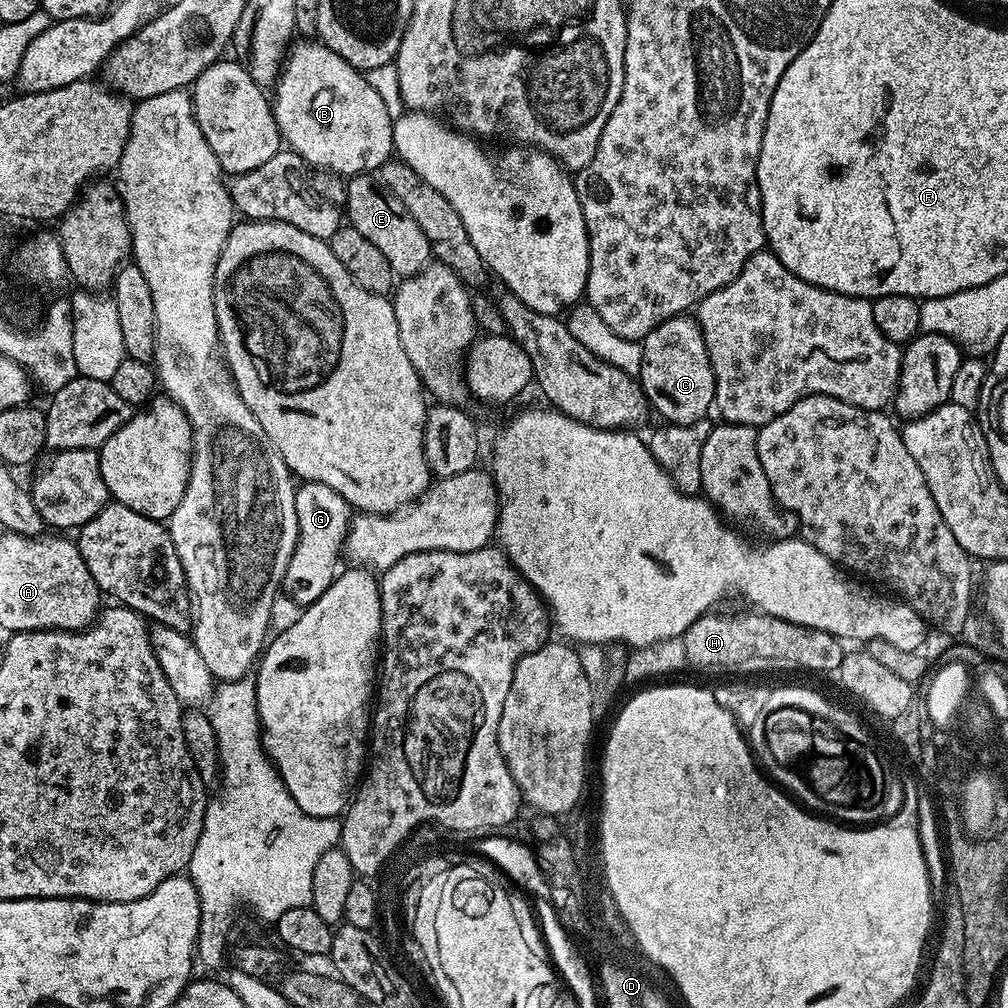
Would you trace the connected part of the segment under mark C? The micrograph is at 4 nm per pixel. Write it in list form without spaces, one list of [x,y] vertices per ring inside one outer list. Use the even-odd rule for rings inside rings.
[[[654,326],[654,330],[650,330],[650,334],[644,337],[640,349],[642,350],[642,362],[638,379],[651,411],[655,415],[657,412],[658,415],[664,416],[660,418],[670,424],[693,424],[705,419],[709,415],[708,411],[710,413],[713,411],[716,379],[708,357],[708,344],[704,341],[700,328],[697,332],[666,332],[666,330],[658,330],[658,326]]]

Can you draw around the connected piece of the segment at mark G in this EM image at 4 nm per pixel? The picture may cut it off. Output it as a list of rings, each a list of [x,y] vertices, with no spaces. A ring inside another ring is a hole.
[[[309,480],[297,487],[294,510],[298,510],[298,542],[286,566],[282,592],[299,606],[307,606],[326,594],[337,575],[336,559],[344,552],[354,509],[338,490],[330,490],[330,486],[322,486],[322,482]]]

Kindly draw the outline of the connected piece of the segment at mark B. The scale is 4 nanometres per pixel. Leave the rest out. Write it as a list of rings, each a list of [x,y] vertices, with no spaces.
[[[300,38],[289,47],[276,77],[274,91],[270,99],[281,141],[291,151],[299,154],[305,165],[313,164],[313,169],[336,172],[339,176],[351,178],[375,173],[393,155],[394,122],[390,114],[386,114],[386,105],[383,104],[382,98],[378,98],[377,92],[371,88],[365,73],[347,64],[322,42],[312,38]]]

